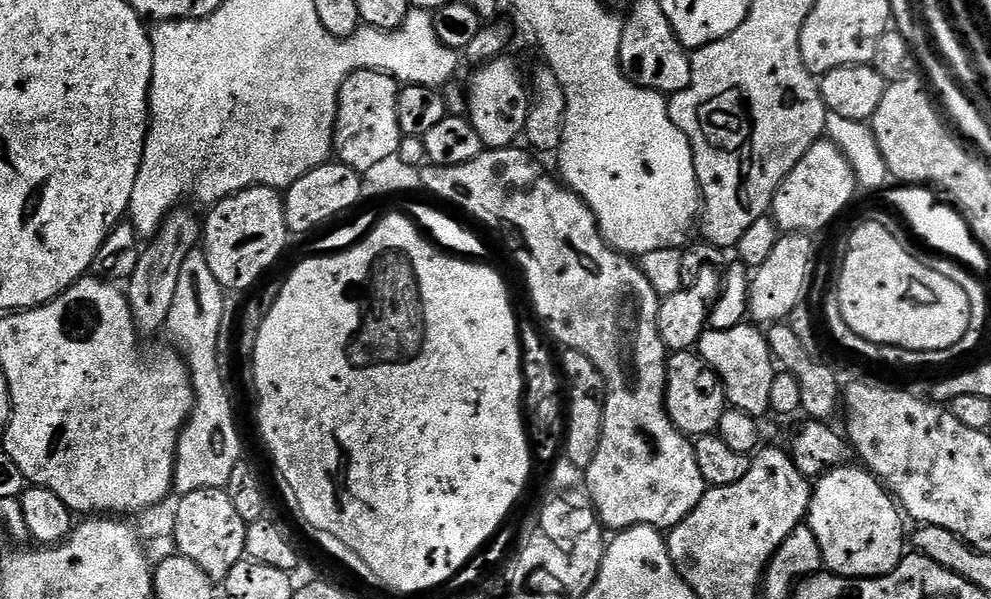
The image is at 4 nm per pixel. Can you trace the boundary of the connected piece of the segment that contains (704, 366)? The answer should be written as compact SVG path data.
M695 351L673 352L668 357L668 385L664 391L664 406L679 432L689 438L715 433L726 410L724 385L714 369Z

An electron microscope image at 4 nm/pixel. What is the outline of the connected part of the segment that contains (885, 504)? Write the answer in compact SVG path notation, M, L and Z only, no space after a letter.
M860 466L852 467L825 471L815 481L807 527L811 528L814 538L818 538L823 567L831 575L853 580L889 576L906 555L905 517L892 493L871 472Z

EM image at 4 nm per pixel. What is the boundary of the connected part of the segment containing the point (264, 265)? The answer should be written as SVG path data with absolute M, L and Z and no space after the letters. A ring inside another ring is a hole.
M248 188L227 196L209 212L202 220L202 251L214 278L225 290L250 287L283 254L290 239L281 193L274 188Z

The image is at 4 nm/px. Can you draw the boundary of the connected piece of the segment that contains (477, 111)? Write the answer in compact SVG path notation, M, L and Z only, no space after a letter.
M501 58L479 65L468 84L466 115L472 121L474 130L478 130L478 138L482 138L485 149L513 147L525 135L530 88L526 80L520 77L519 66L508 59Z

